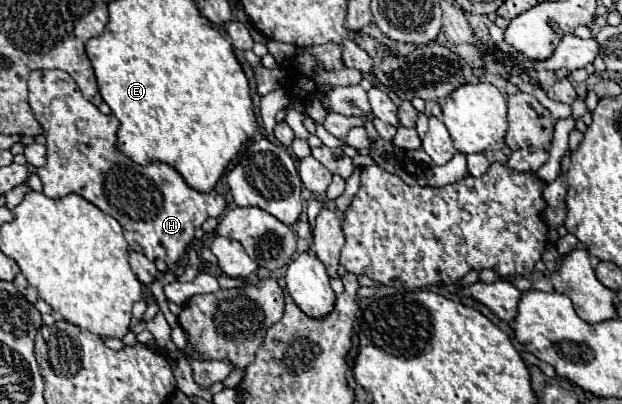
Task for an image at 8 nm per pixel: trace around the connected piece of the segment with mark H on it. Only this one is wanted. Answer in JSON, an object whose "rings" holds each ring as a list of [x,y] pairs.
{"rings":[[[35,70],[35,72],[29,76],[29,82],[27,82],[27,84],[29,84],[29,106],[31,106],[33,114],[35,114],[35,120],[37,120],[39,126],[43,128],[45,138],[47,138],[47,144],[45,144],[45,146],[47,146],[47,164],[37,170],[37,176],[39,176],[41,182],[43,182],[43,194],[45,194],[45,196],[55,198],[55,200],[57,200],[57,198],[63,198],[63,196],[67,196],[67,194],[79,194],[79,196],[83,196],[85,200],[89,200],[91,204],[95,204],[99,210],[111,214],[111,216],[121,224],[123,236],[125,236],[125,240],[127,240],[127,244],[129,244],[131,250],[145,254],[149,260],[151,260],[151,258],[163,260],[163,262],[167,262],[169,268],[175,266],[175,262],[181,258],[181,254],[185,252],[185,248],[191,244],[195,228],[201,226],[207,218],[219,218],[219,216],[225,212],[225,196],[223,196],[223,194],[217,194],[215,190],[213,190],[213,192],[197,192],[197,190],[193,190],[173,166],[169,166],[169,164],[165,164],[165,162],[151,162],[151,164],[147,164],[147,166],[141,166],[141,164],[135,164],[133,160],[129,160],[125,154],[121,154],[119,148],[117,148],[117,118],[115,118],[115,116],[105,116],[105,114],[101,114],[87,98],[83,98],[81,90],[75,86],[75,80],[73,80],[67,72],[61,72],[61,70]]]}

